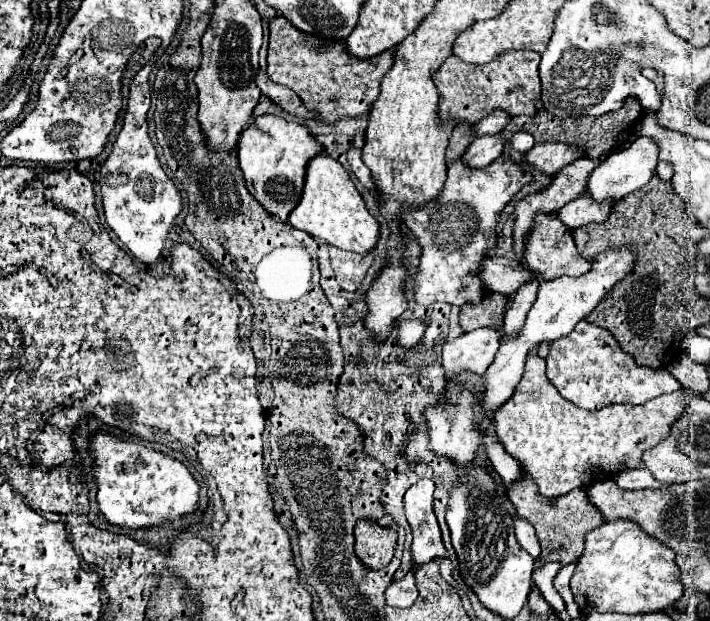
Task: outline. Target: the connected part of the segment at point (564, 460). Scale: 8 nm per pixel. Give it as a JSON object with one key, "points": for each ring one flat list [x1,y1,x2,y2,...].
{"points":[[531,350,531,354,527,354,527,360,525,360,523,378,517,384,513,396,503,406,499,406,499,410,495,410,493,426,505,450,529,470,529,474,539,486,539,494,543,494,545,498,557,498,557,496,571,492,573,488,583,488,595,482,609,480,621,470,643,468,641,454,657,446,663,438,669,436,671,424,683,414,685,406,687,406,685,390,677,390,673,394,663,394,659,398,653,398,641,406,613,404,613,406,599,408,599,410,577,408,575,404,567,402,555,390,555,386,551,386,545,374,545,360,539,358,535,350]]}

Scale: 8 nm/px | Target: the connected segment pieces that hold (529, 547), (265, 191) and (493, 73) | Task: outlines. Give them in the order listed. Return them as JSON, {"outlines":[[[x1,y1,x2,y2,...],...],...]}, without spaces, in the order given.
{"outlines":[[[515,518,515,534,517,534,519,544,521,544,533,558,537,558,537,556,541,554,539,542,537,542,537,536,535,536,535,530,533,530,531,524,527,524,527,522,521,520,521,518]],[[263,114,253,120,253,124,241,132,237,142,239,164,247,182,249,194,271,214,287,222,289,212,299,204,303,194,303,178,307,162,323,152,323,146,311,136,309,128,299,122,289,122,281,116]],[[511,50,501,54,489,64,467,64,457,56,449,56,443,66,433,74,433,82,439,90,439,114,441,118,455,118,455,122,467,120,479,122,493,110,505,110,511,116,535,114,535,102,541,98,539,78,541,56,531,50]]]}

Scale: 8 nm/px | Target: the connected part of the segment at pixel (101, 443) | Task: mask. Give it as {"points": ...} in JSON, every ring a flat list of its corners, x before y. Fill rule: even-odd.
{"points":[[95,434,91,438,91,454,95,458,99,488,97,502,109,524,125,530,155,528,197,510,199,484,191,472,171,456,109,434]]}

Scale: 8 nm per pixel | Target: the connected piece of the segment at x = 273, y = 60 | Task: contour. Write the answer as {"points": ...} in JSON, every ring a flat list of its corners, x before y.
{"points":[[275,16,269,20,269,56,267,74,273,82,291,88,309,110,317,112,317,118,333,124,345,116,367,114,379,96,379,82,391,68,393,50,387,50,375,58,359,60,345,52,343,40,323,40,313,34,299,32,293,24]]}

